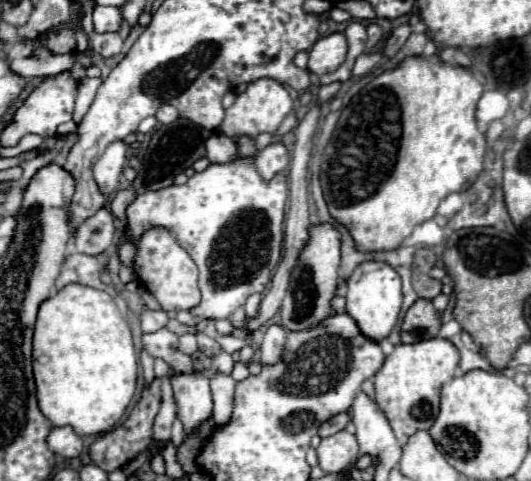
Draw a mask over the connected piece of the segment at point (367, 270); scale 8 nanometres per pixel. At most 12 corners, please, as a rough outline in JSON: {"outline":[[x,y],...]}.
{"outline":[[379,261],[347,281],[347,313],[381,343],[397,325],[401,279]]}

